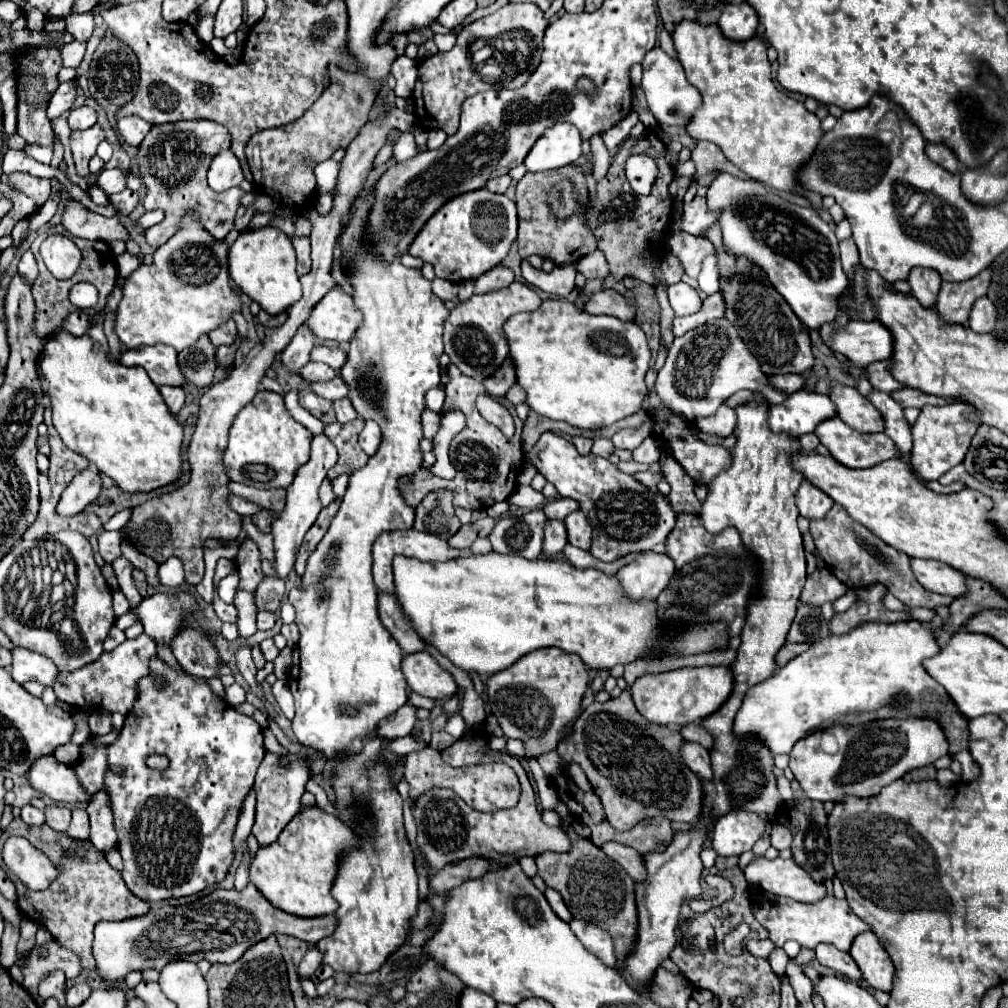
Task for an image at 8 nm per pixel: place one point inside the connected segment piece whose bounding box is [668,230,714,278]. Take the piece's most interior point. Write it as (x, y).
(691, 250)

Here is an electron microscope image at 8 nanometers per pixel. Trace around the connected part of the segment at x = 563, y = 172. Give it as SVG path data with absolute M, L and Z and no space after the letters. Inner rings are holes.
M570 166L570 168L560 168L560 170L548 170L548 172L538 172L538 174L526 174L518 186L516 186L516 206L518 206L518 254L522 258L528 258L532 254L552 260L556 266L564 266L564 264L574 264L578 262L582 256L588 256L590 252L596 250L596 240L592 236L592 232L588 232L584 220L580 214L572 216L566 222L558 222L554 220L554 216L550 214L546 196L548 192L556 186L556 182L560 182L562 178L570 178L574 182L574 188L580 196L580 202L584 202L588 198L588 184L586 184L586 174L578 168L578 166Z

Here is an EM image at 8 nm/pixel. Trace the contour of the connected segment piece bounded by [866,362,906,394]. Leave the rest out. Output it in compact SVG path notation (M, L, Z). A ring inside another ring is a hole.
M878 362L874 364L874 368L870 368L870 372L866 372L866 376L870 376L870 384L876 390L882 392L894 392L894 390L902 390L906 388L904 384L900 384L892 374L890 374L890 364L888 362Z

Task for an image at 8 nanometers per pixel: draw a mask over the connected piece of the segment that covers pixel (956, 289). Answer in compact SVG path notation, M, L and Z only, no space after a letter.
M984 270L966 282L944 282L936 304L936 312L938 316L942 316L942 322L950 326L952 324L964 326L974 300L986 296L988 284L990 270Z

